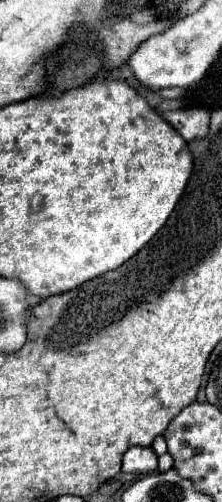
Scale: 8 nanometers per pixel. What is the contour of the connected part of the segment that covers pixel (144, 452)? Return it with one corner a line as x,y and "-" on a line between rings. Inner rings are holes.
131,447
123,455
123,471
125,473
149,473
157,469
157,453
153,447

